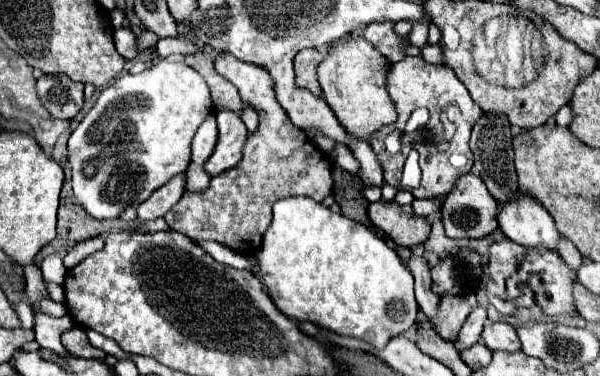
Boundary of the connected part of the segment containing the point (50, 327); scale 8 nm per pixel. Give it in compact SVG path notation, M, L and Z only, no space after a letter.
M35 315L35 333L37 333L37 343L45 349L51 349L59 355L65 353L65 347L61 345L61 333L71 329L75 323L71 317L49 317L49 315Z

